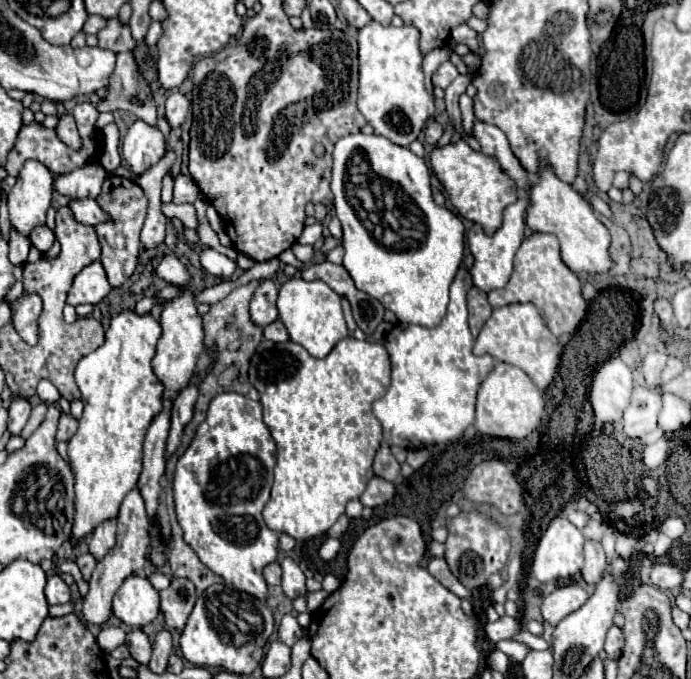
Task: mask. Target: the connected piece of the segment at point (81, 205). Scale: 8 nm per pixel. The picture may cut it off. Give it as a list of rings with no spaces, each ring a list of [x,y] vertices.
[[[72,199],[70,201],[70,209],[74,213],[74,219],[82,225],[98,225],[100,221],[106,221],[108,215],[98,207],[98,203],[94,199]]]

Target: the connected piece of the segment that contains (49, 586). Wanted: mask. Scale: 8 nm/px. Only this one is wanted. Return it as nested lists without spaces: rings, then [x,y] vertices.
[[[56,573],[46,583],[46,599],[48,599],[50,605],[58,605],[58,603],[68,603],[70,601],[70,587]]]

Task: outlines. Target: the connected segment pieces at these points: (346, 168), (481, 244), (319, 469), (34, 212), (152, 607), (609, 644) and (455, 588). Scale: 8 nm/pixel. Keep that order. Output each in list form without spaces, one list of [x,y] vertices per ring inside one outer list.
[[[356,133],[356,135],[346,135],[342,139],[338,139],[336,147],[334,147],[334,165],[332,165],[332,181],[330,181],[332,193],[334,193],[334,209],[336,209],[336,217],[342,223],[342,245],[344,245],[344,267],[350,273],[350,277],[354,279],[356,287],[364,293],[368,293],[370,297],[376,297],[384,309],[390,309],[400,321],[404,323],[416,323],[416,325],[424,325],[424,327],[436,327],[448,307],[448,287],[460,267],[462,255],[464,255],[464,225],[460,221],[458,215],[454,215],[452,211],[448,211],[446,207],[438,207],[432,199],[432,191],[430,191],[430,169],[424,161],[424,157],[414,155],[408,147],[396,145],[392,141],[388,141],[386,137],[378,137],[378,135],[364,135],[364,133]]]
[[[520,195],[520,199],[506,209],[504,223],[494,235],[484,235],[480,225],[474,225],[468,231],[468,247],[470,247],[470,253],[474,255],[474,265],[470,269],[474,287],[488,293],[492,289],[504,287],[510,281],[510,277],[512,277],[512,261],[514,261],[514,255],[516,255],[516,251],[518,251],[518,247],[520,247],[520,243],[524,239],[524,211],[526,211],[526,207],[528,207],[528,199]]]
[[[346,337],[324,359],[316,359],[294,341],[272,343],[264,339],[250,361],[250,383],[260,393],[264,423],[278,447],[272,495],[262,513],[264,521],[268,529],[286,533],[294,539],[306,541],[320,537],[344,513],[346,503],[360,497],[374,477],[372,459],[382,441],[382,427],[372,413],[372,403],[384,397],[390,385],[388,353],[380,343]]]
[[[26,161],[16,185],[8,193],[8,213],[12,227],[30,237],[36,225],[46,223],[46,211],[52,201],[54,175],[38,161]]]
[[[130,575],[116,591],[112,611],[122,623],[142,627],[160,613],[160,593],[144,575]]]
[[[612,625],[612,627],[608,629],[604,649],[606,649],[608,657],[620,657],[622,647],[624,647],[624,635],[622,635],[622,629],[620,629],[618,625]]]
[[[432,557],[430,561],[428,561],[428,573],[432,575],[432,577],[436,577],[444,587],[448,587],[452,593],[456,593],[460,599],[464,599],[464,597],[470,597],[470,591],[450,573],[450,569],[448,569],[448,565],[446,565],[446,561],[442,559],[442,557]]]

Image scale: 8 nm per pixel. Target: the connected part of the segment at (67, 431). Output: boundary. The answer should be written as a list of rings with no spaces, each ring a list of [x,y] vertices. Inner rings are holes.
[[[62,415],[60,417],[60,425],[58,425],[58,433],[56,433],[56,441],[70,441],[72,435],[76,433],[78,421],[72,419],[70,415]]]

